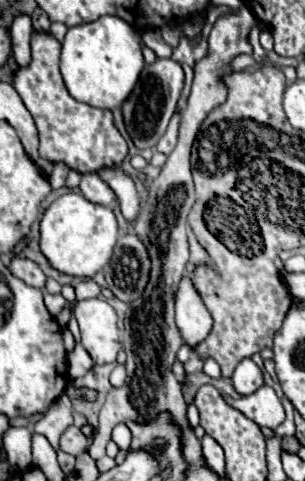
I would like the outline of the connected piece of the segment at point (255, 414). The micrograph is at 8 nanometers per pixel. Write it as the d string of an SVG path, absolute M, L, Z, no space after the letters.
M262 386L258 388L254 394L250 396L242 396L240 400L230 398L228 394L222 394L222 398L234 406L236 410L240 410L246 418L254 420L258 426L268 426L268 428L276 428L284 422L284 408L280 398L276 396L276 392L270 386Z

